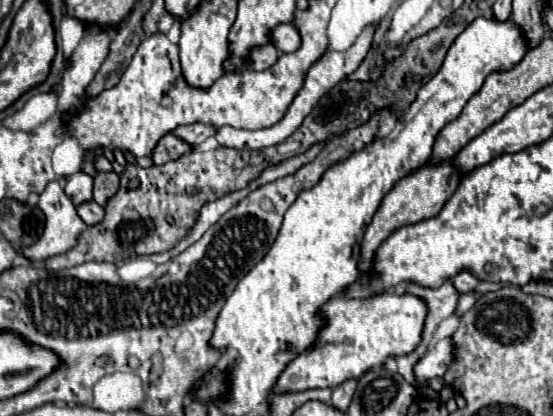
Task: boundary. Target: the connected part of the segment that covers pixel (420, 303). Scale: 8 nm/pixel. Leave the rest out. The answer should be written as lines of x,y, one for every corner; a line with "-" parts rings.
386,291
364,299
336,295
324,305
324,313
328,313
328,325
320,331
316,345
288,363
278,377
274,393
338,387
348,379
360,379
368,369
382,367
388,357
412,353
422,341
428,307
426,301
416,295
394,295

